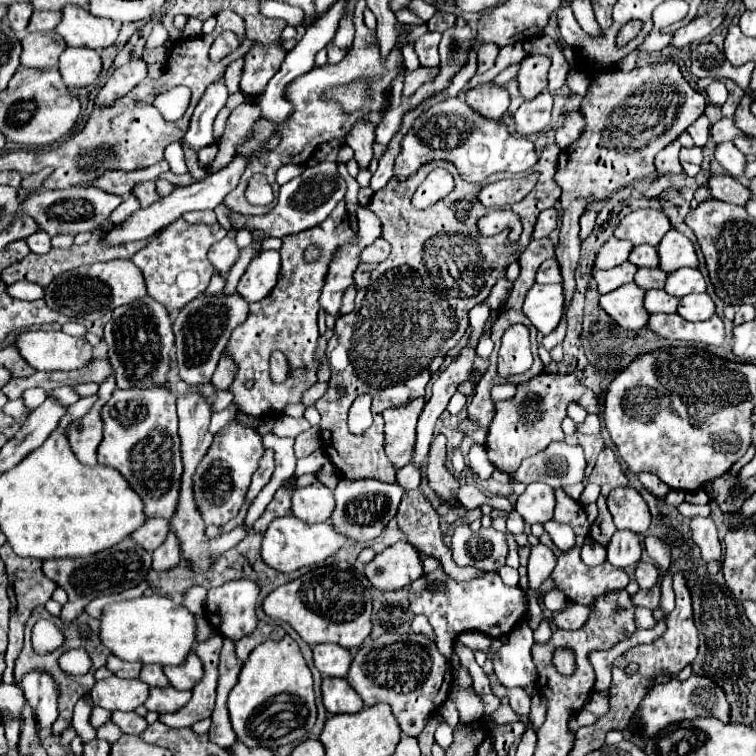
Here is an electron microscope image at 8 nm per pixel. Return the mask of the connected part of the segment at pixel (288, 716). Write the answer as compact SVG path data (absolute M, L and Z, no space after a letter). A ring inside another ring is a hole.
M290 635L280 641L266 641L250 653L238 683L230 691L228 711L238 739L248 747L276 749L286 743L300 743L310 735L316 723L312 673ZM282 695L290 695L292 703L282 703Z

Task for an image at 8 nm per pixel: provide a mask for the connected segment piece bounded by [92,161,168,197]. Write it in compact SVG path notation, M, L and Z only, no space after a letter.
M160 161L152 167L146 169L138 169L138 171L110 171L104 177L100 177L96 183L92 183L94 187L112 193L112 195L120 195L120 197L128 197L134 191L134 185L138 185L138 181L150 181L150 179L158 179L160 173L168 171L168 163Z

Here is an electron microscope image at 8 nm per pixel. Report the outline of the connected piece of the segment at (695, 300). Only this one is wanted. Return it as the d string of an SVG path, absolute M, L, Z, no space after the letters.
M690 293L680 299L678 315L686 317L686 321L706 321L716 315L716 305L708 293Z

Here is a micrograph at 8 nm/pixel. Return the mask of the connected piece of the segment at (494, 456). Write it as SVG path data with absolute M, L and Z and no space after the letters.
M540 373L538 377L534 377L532 381L526 381L522 385L516 387L516 395L512 399L506 399L506 401L498 401L496 403L496 415L490 423L490 429L488 429L488 437L486 437L486 453L488 453L488 459L490 463L500 469L500 471L506 471L506 473L514 473L518 469L518 465L522 463L522 459L546 449L552 441L564 441L564 433L562 433L562 419L566 417L566 405L570 401L580 401L582 397L582 407L588 407L588 399L586 395L594 395L590 389L582 387L576 379L576 375L568 375L568 373Z

